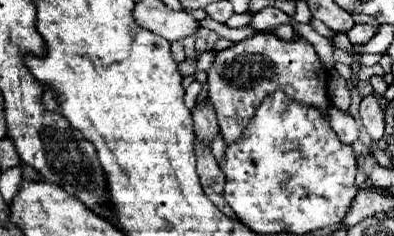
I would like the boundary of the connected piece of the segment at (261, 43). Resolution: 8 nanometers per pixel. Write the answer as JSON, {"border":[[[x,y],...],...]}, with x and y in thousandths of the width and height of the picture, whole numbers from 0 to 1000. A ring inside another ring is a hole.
{"border":[[[657,131],[617,174],[602,174],[591,199],[546,233],[546,258],[525,301],[525,352],[530,436],[551,479],[571,614],[596,606],[617,572],[652,453],[693,386],[718,386],[723,403],[739,403],[744,428],[820,470],[835,504],[840,428],[830,403],[830,292],[815,275],[794,191],[769,157],[749,174],[718,174],[693,140]]]}

